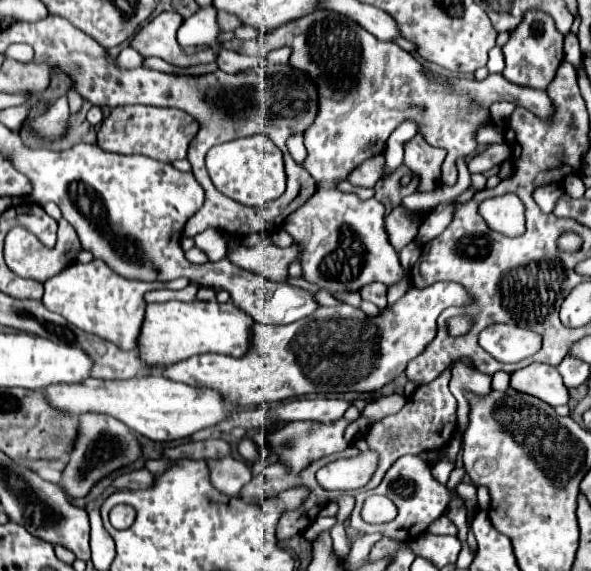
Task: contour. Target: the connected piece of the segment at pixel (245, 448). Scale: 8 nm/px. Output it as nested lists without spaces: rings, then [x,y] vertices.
[[[251,437],[241,439],[237,449],[239,449],[241,457],[243,457],[243,459],[247,459],[247,461],[251,461],[251,463],[257,463],[257,461],[261,461],[261,459],[263,459],[263,457],[261,457],[261,445],[259,445],[257,441],[253,441]]]

